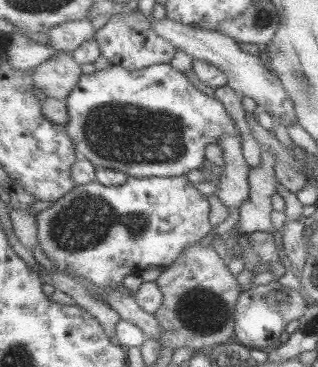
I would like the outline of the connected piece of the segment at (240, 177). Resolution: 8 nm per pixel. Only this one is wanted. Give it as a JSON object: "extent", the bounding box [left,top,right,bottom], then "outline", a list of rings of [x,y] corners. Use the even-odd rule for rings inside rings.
{"extent":[218,137,251,212],"outline":[[[224,137],[218,144],[224,152],[223,173],[218,195],[229,212],[236,208],[243,209],[251,195],[249,172],[251,166],[243,153],[243,139],[241,137]]]}

